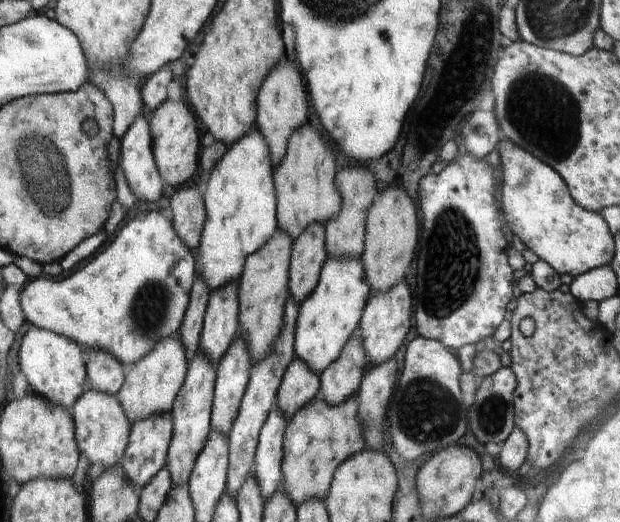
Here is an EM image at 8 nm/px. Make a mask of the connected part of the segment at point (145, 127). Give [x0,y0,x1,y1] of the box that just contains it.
[119,117,162,202]

